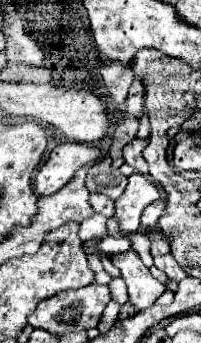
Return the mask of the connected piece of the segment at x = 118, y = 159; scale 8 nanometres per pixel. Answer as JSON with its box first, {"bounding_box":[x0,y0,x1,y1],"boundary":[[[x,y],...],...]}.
{"bounding_box":[109,117,139,167],"boundary":[[[127,117],[127,119],[123,119],[121,123],[115,125],[115,137],[113,137],[113,143],[111,143],[111,149],[109,149],[109,157],[113,159],[113,167],[123,165],[121,151],[127,143],[131,143],[131,139],[135,139],[137,127],[139,127],[137,119],[131,119],[131,117]]]}

